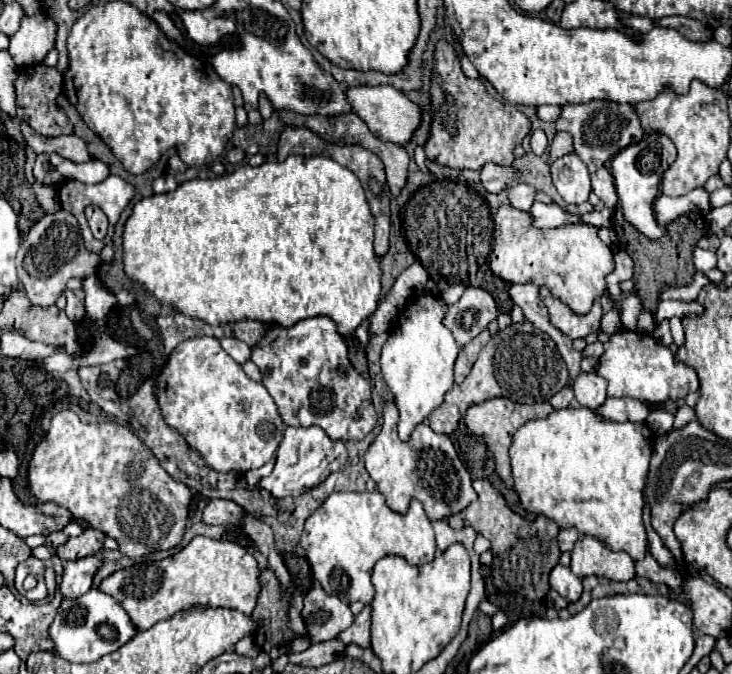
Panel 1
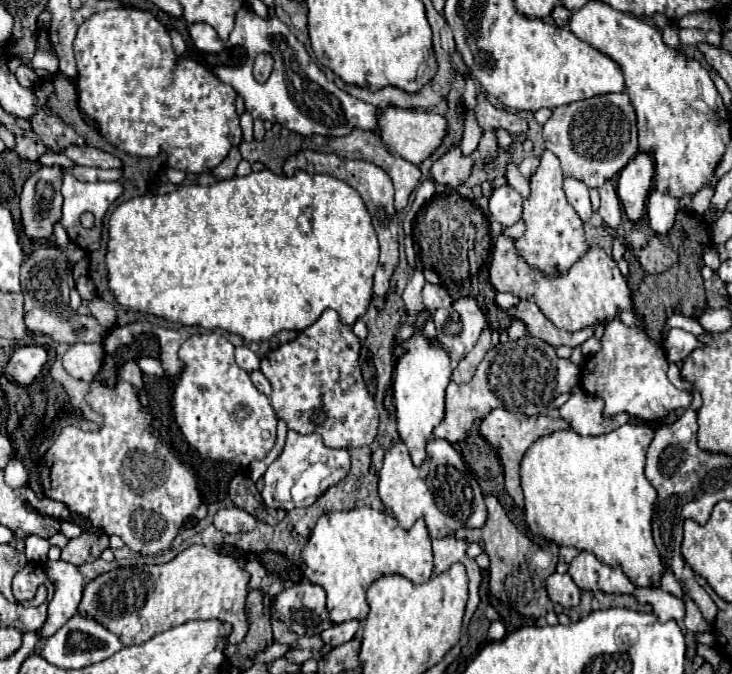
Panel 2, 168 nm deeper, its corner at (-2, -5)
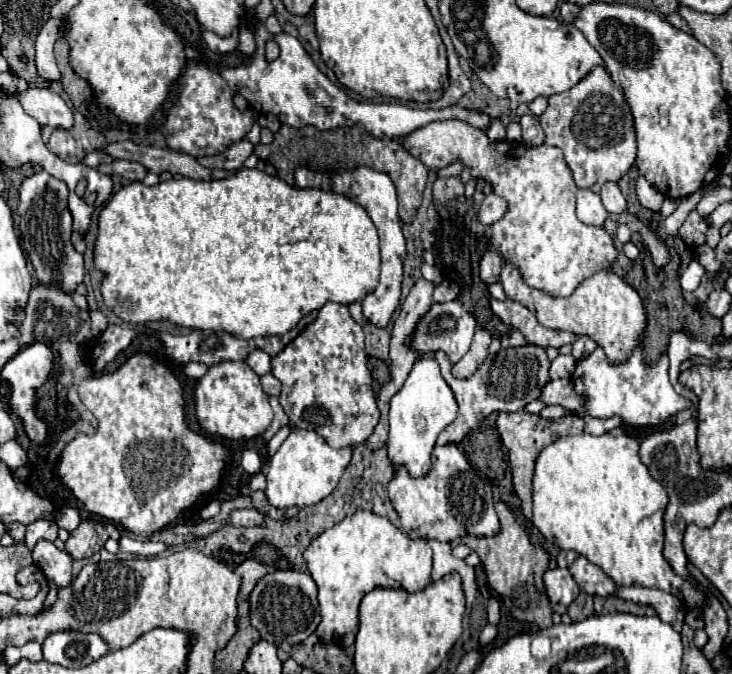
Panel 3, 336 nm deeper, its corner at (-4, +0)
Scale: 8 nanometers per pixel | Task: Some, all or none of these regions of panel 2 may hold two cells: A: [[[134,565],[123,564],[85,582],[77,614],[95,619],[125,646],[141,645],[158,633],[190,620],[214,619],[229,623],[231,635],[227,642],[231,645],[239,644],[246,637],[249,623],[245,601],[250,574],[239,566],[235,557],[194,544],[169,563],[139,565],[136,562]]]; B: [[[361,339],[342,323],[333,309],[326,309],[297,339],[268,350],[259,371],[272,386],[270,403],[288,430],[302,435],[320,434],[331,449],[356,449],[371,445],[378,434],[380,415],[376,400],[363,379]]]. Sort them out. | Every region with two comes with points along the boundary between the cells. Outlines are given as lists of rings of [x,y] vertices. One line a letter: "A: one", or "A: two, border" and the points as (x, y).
A: one
B: one

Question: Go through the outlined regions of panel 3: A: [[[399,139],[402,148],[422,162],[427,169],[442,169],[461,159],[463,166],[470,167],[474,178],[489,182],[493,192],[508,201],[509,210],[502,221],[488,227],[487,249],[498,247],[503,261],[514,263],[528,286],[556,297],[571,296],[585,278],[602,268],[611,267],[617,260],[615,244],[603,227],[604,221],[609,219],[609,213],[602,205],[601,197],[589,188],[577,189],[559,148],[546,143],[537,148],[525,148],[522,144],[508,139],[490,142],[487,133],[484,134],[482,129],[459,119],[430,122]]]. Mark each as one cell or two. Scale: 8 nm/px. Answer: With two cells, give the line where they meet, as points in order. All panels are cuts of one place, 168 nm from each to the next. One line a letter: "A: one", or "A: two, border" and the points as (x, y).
A: two, border (577, 189), (573, 194), (575, 196), (575, 214), (585, 223), (602, 226)

